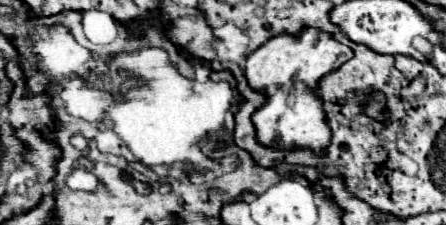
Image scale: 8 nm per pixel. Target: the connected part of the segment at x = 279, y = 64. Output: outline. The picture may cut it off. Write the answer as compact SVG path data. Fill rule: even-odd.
M304 26L300 34L288 34L282 32L278 36L272 36L268 42L264 42L260 48L256 48L252 54L246 58L246 78L254 90L266 90L268 102L254 112L254 126L256 126L256 136L264 144L276 144L286 150L294 148L312 148L312 150L322 150L326 144L330 144L330 128L326 128L324 122L324 112L322 112L322 102L318 96L314 96L314 88L318 80L330 72L336 70L340 64L350 60L354 56L354 50L342 42L338 42L330 32L314 28L314 26Z

